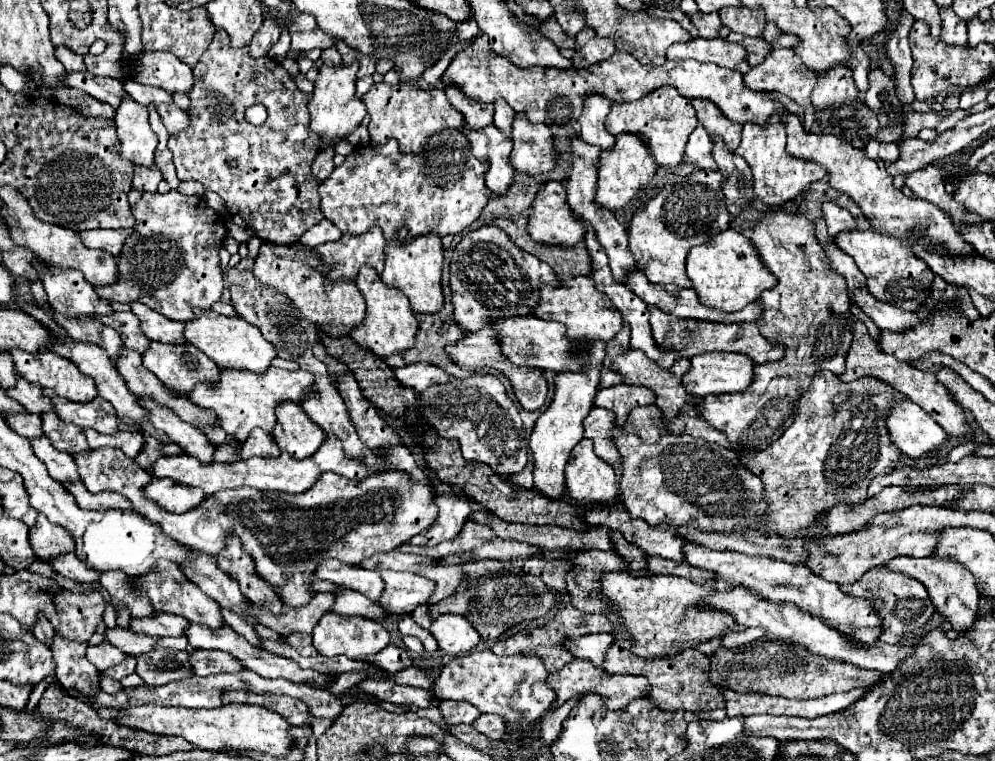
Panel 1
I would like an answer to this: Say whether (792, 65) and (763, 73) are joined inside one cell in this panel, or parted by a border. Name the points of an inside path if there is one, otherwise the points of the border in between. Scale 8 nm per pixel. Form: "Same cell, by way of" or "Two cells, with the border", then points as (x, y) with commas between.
Same cell, by way of (777, 67)

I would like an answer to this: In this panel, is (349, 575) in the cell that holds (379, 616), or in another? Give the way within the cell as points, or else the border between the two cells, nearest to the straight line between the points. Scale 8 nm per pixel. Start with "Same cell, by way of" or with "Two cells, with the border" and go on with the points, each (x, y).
Two cells, with the border (338, 585), (347, 586), (348, 588), (351, 588), (352, 590), (355, 590), (356, 592), (359, 592), (360, 594), (367, 596), (372, 602), (377, 603)

